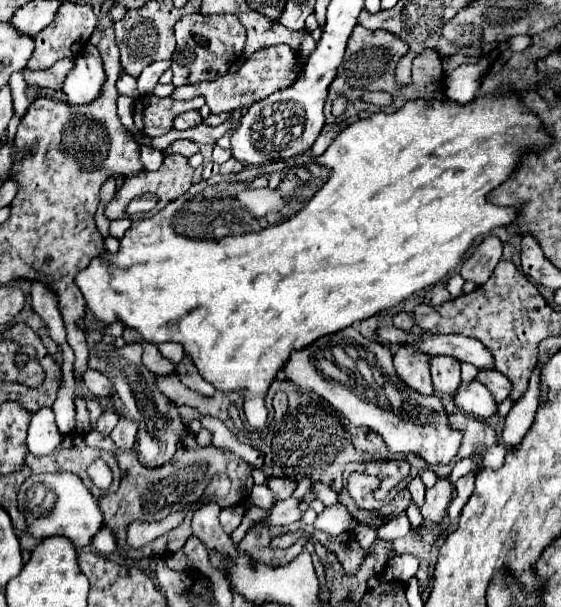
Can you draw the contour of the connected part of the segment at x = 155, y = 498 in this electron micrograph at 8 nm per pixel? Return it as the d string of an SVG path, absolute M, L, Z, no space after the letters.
M191 434L183 436L183 440L179 442L177 460L171 460L169 464L153 468L153 470L143 468L137 462L137 454L133 448L119 450L115 446L113 452L117 456L117 462L123 464L123 486L115 494L101 496L99 508L103 512L105 528L109 528L117 538L119 554L125 552L125 534L127 534L127 526L131 522L135 522L135 520L161 520L167 514L201 500L209 480L215 474L225 472L231 478L231 494L225 498L225 506L245 502L249 498L249 492L253 486L251 466L243 458L239 458L233 452L223 450L223 448L215 448L215 446L203 448L195 442L195 436L191 436Z

